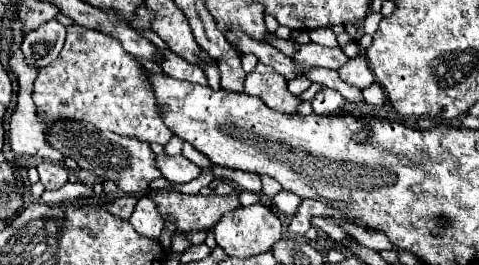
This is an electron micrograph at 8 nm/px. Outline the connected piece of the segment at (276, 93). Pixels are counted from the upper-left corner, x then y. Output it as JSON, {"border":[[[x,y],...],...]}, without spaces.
{"border":[[[262,63],[252,73],[246,75],[244,93],[260,97],[270,109],[280,113],[296,113],[298,105],[302,103],[300,97],[288,91],[284,77]]]}

